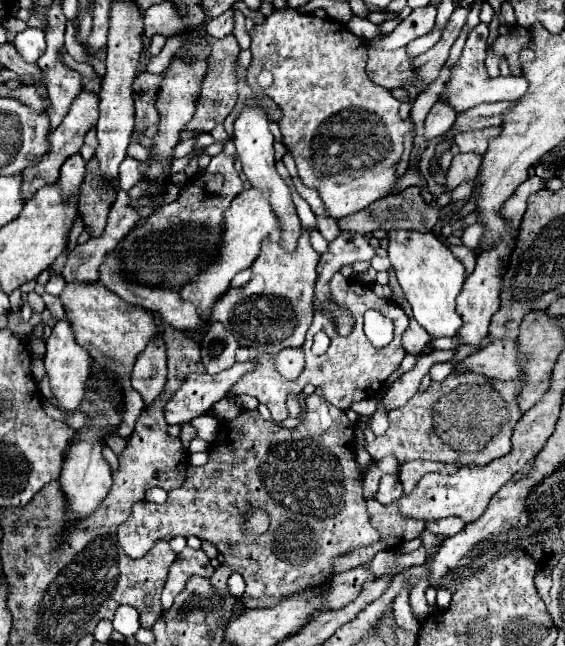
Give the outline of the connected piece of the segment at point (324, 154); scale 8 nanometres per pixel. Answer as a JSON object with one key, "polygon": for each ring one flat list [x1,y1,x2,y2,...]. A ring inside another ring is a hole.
{"polygon":[[294,8,274,10,262,26,256,26,250,32,250,38,252,62,248,66,248,80,254,84,256,72,260,70,260,60,262,66,274,74,274,84,268,88,268,98,272,98,284,114,278,122,284,144,294,154,302,182,320,192,328,214,340,220,388,196,400,180,396,176,396,166,404,152,404,136,414,130,414,124,398,116,400,102,388,88,380,88,368,80,364,72,368,44,348,32,342,22,318,18,314,14,300,14]]}

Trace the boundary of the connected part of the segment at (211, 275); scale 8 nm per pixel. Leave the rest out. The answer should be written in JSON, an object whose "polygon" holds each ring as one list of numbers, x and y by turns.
{"polygon":[[248,188,242,190,230,204,230,208,224,214,224,240,222,240,222,248,220,248,220,262,216,266,210,266,208,272,200,274,196,280,184,284,184,288,180,288,180,296,184,300,194,302,202,316,206,318,214,300,218,300,218,296,222,296,228,286,230,280,234,278,236,272,250,268,250,264,256,260,260,246,266,238,270,240,280,240,282,232,280,232,280,220,276,220,272,206,268,204,268,196,264,196,264,192,256,190,256,188]]}

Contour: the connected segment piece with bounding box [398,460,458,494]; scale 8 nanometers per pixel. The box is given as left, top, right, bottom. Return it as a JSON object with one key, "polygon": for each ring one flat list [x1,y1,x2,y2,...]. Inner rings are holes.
{"polygon":[[412,460,412,462,404,462,400,466,400,482,404,486,404,492,412,492,414,486,418,484,418,480,424,474,430,472,438,472,438,474,454,474,458,468,454,464,444,464,444,462,430,462,430,460]]}

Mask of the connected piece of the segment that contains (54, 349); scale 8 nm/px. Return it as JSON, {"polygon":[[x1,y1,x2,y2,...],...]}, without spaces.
{"polygon":[[68,318,56,322,56,326,52,328,50,338,46,340,44,364,46,364,46,372,48,372,48,378,50,378,54,398,58,400,58,404,64,412,72,414,86,394,88,376,92,372,92,356,88,356,88,352,84,352,84,348,80,348,80,344,76,344,72,324,70,324]]}

